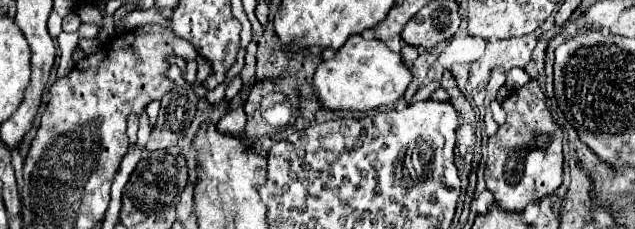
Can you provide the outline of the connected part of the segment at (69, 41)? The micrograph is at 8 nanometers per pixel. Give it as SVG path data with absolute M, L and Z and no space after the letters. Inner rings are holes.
M61 32L58 36L58 43L60 47L60 63L58 63L58 69L56 69L56 79L62 79L70 73L74 61L72 61L72 54L77 47L79 37L77 34Z

